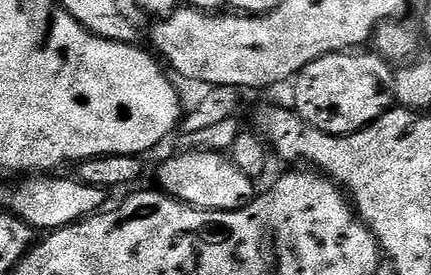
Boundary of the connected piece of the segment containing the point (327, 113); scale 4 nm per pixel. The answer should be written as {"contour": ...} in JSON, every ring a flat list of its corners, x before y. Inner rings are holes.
{"contour":[[365,51,328,53,303,67,297,74,292,82,291,105,310,129,318,129,336,137,348,137,350,133,366,129,394,104,394,70,389,62,383,60,376,51,361,52]]}

